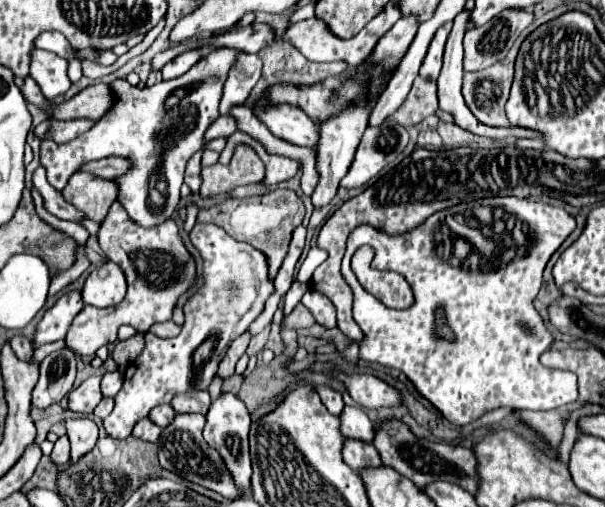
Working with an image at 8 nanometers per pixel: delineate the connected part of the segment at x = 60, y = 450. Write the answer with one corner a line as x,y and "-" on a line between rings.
67,435
57,439
57,443
55,443
49,457
57,467
65,467
69,463
69,439
67,439

